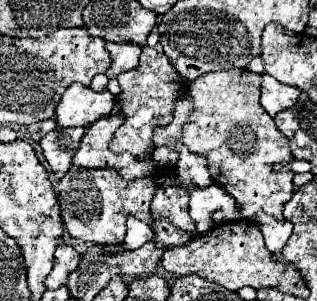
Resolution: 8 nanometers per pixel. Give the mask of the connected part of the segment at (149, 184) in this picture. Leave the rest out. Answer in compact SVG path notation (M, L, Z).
M71 167L67 175L59 181L59 203L61 203L61 217L65 223L65 229L73 239L79 239L83 243L99 243L99 245L117 245L123 243L125 237L125 221L127 217L137 217L145 221L155 231L155 243L157 247L181 247L193 239L187 231L177 229L173 223L165 219L151 221L151 201L153 201L153 177L141 177L133 183L127 183L117 169L81 169Z

